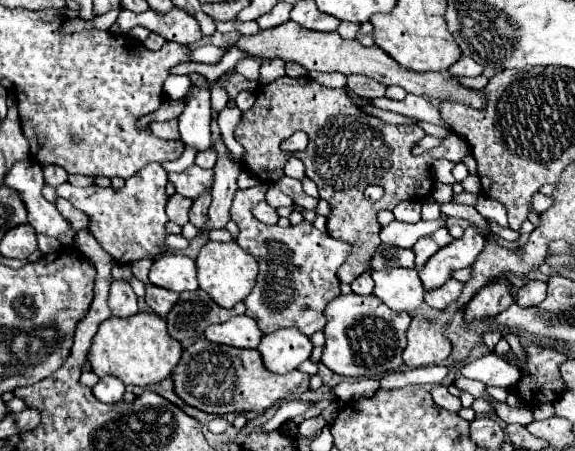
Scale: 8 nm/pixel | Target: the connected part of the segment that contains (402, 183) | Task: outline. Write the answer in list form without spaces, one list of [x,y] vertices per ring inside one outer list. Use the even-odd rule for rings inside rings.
[[[281,77],[269,85],[261,85],[257,89],[257,101],[249,111],[241,113],[241,121],[237,125],[237,133],[235,139],[245,147],[245,155],[243,155],[243,165],[247,167],[249,173],[253,173],[261,183],[273,183],[279,181],[285,173],[285,161],[287,161],[287,153],[281,151],[281,143],[293,135],[296,131],[305,131],[309,135],[309,145],[305,151],[297,153],[297,159],[303,161],[305,165],[305,173],[311,181],[315,181],[321,199],[325,199],[331,207],[331,215],[327,215],[327,233],[339,241],[345,241],[351,245],[351,253],[349,259],[339,267],[337,277],[341,283],[351,283],[357,279],[357,275],[371,271],[369,261],[371,255],[375,251],[375,247],[379,247],[381,239],[379,239],[379,229],[381,225],[377,223],[377,211],[381,209],[393,209],[397,203],[401,201],[421,201],[423,197],[427,197],[433,189],[433,175],[431,175],[431,163],[435,159],[449,159],[453,163],[459,163],[467,153],[469,153],[469,143],[461,137],[461,135],[451,132],[438,147],[425,151],[419,157],[411,155],[411,149],[425,137],[425,131],[419,125],[389,125],[383,123],[381,119],[363,113],[347,95],[343,89],[331,89],[325,85],[319,85],[315,81],[311,81],[309,77]],[[307,95],[315,95],[317,105],[311,103],[311,99],[307,99]],[[319,133],[319,159],[313,159],[317,147],[313,145]],[[369,185],[381,185],[385,189],[385,195],[379,201],[369,201],[365,199],[363,191]]]

